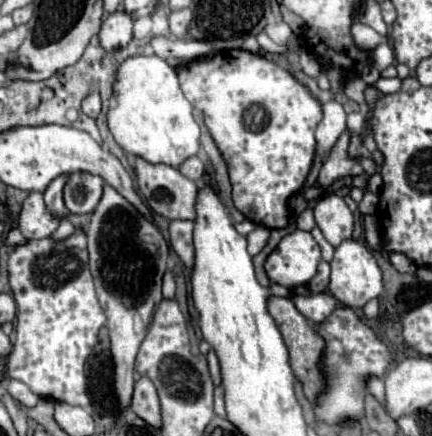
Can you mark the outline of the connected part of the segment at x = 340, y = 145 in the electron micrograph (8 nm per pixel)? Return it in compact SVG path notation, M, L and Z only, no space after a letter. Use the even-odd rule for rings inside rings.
M344 131L344 133L338 137L336 145L334 145L334 147L330 149L330 153L326 155L326 161L324 161L324 165L322 165L322 169L320 169L320 177L318 177L320 189L316 189L316 187L306 189L306 191L304 191L306 201L320 199L322 193L326 193L328 185L330 185L334 179L338 179L338 177L344 177L344 175L350 175L350 177L352 177L352 175L362 175L362 173L364 173L362 167L360 167L360 163L358 163L358 161L352 161L352 159L348 157L348 143L350 143L350 133Z

